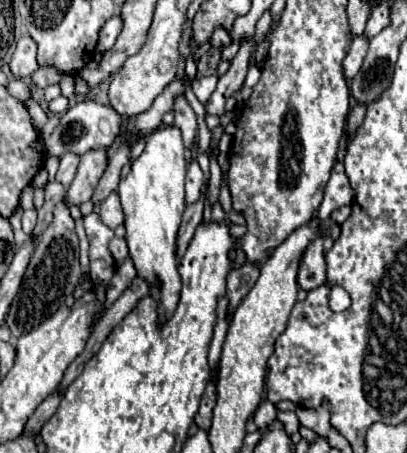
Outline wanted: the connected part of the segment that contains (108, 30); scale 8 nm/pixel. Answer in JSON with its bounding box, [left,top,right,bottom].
[97,16,123,52]

